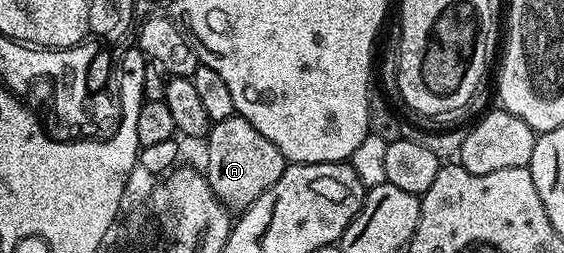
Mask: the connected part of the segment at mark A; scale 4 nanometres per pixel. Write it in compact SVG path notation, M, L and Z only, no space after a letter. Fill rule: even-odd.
M233 114L222 121L212 123L206 135L208 141L208 167L206 174L210 189L219 199L223 199L229 208L243 209L248 207L278 177L282 177L286 160L284 154L274 145L274 141L266 141L250 121L246 121L241 115Z

